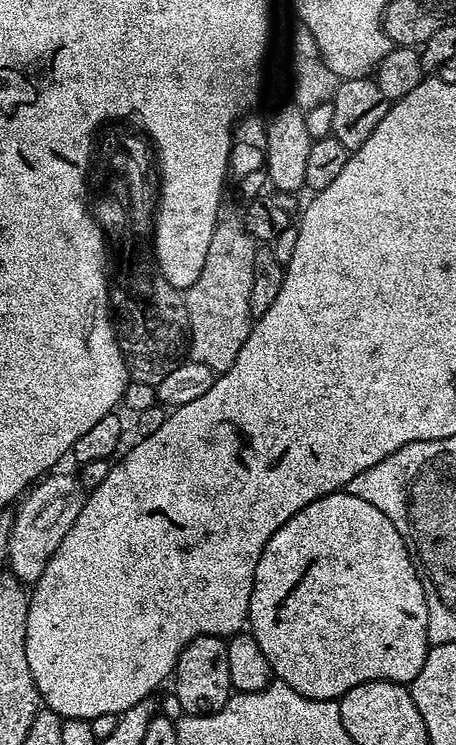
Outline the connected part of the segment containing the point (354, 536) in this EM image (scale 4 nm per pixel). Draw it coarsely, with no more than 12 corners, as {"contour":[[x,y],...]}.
{"contour":[[346,490],[266,542],[247,623],[315,700],[411,685],[426,594]]}

